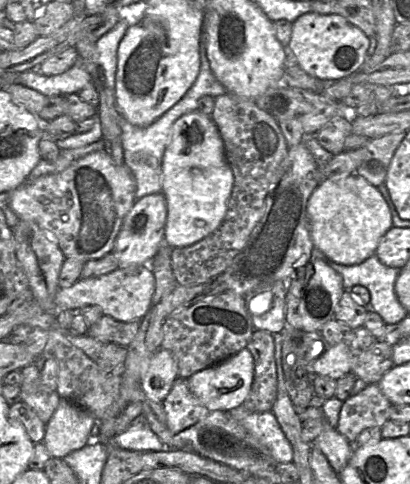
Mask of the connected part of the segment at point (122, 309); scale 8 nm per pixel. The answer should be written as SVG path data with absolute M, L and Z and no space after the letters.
M150 264L118 268L99 277L79 279L71 287L59 289L55 296L56 314L59 310L80 310L88 305L101 308L103 315L128 322L140 321L152 306L155 278Z

